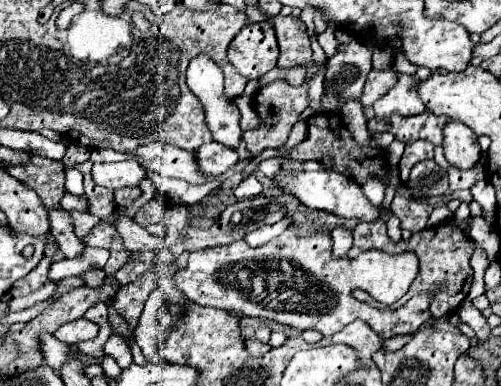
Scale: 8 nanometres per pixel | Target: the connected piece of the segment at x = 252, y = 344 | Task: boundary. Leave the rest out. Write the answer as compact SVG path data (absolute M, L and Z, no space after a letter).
M255 337L247 339L247 341L245 341L245 345L247 345L249 355L253 355L253 357L259 357L259 355L265 355L267 351L271 351L271 347L269 347L267 343L261 343L261 341L259 341L259 339L255 339Z

